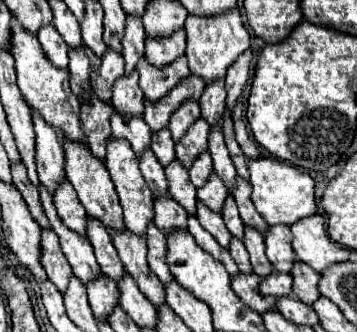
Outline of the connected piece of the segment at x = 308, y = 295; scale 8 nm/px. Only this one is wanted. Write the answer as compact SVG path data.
M296 259L290 269L290 275L294 279L292 295L296 295L300 301L310 305L320 297L320 293L318 293L318 277L320 275L314 269L310 269L306 263Z

